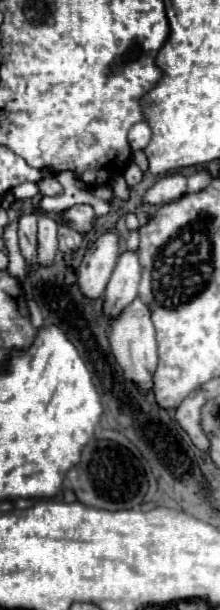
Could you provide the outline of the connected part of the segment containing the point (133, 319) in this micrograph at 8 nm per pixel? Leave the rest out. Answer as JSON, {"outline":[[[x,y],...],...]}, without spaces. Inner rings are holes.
{"outline":[[[134,299],[124,311],[120,317],[116,317],[112,323],[110,323],[110,333],[108,333],[108,339],[110,339],[110,347],[112,347],[112,353],[118,361],[118,365],[122,367],[122,373],[124,377],[128,377],[130,381],[136,381],[136,385],[140,385],[140,391],[142,393],[148,393],[152,391],[152,377],[156,373],[156,365],[158,365],[158,349],[156,349],[156,335],[154,335],[154,325],[150,321],[150,309],[140,301],[140,299]]]}

